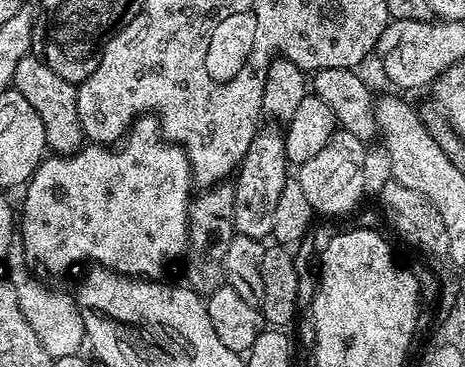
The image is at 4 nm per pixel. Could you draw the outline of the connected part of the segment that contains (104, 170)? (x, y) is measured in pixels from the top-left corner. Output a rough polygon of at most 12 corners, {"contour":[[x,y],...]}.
{"contour":[[141,115],[44,158],[17,219],[51,275],[162,280],[187,250],[189,157]]}

